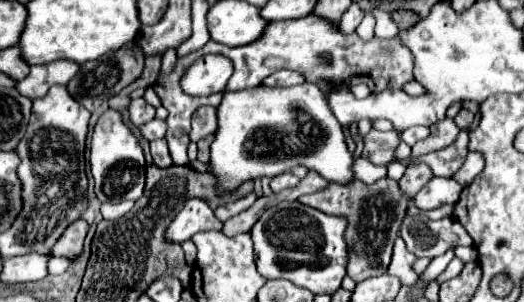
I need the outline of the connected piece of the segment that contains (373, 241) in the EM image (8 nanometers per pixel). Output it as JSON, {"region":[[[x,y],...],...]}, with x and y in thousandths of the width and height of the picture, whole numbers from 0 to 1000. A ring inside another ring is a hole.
{"region":[[[731,586],[731,593],[716,599],[712,613],[700,613],[681,593],[674,593],[662,619],[647,619],[647,606],[635,606],[635,613],[628,606],[616,632],[605,632],[594,646],[574,646],[571,666],[578,679],[590,679],[616,705],[662,725],[662,778],[658,778],[662,818],[666,818],[662,911],[677,937],[685,937],[704,917],[739,904],[739,884],[746,871],[750,805],[761,778],[765,732],[788,659],[777,659],[777,646],[769,646],[769,632],[761,632],[758,599]]]}

